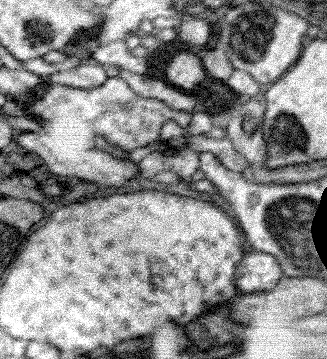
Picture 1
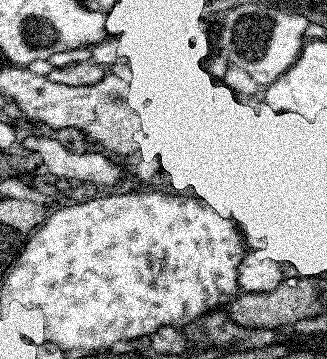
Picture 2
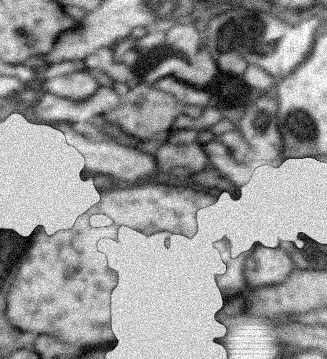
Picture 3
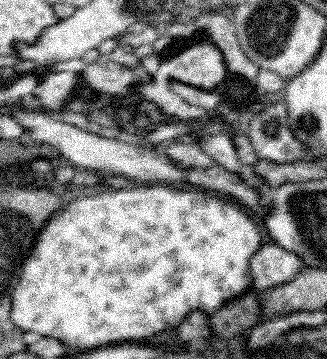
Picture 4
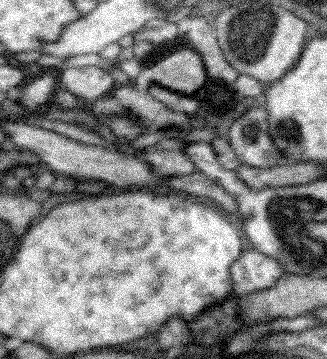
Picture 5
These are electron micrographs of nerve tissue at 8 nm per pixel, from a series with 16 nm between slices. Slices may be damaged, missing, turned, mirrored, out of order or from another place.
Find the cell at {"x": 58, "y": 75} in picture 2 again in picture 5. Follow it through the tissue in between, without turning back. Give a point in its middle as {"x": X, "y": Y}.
{"x": 90, "y": 83}

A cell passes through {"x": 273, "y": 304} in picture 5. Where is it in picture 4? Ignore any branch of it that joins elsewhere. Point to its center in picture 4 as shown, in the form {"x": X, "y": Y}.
{"x": 314, "y": 289}

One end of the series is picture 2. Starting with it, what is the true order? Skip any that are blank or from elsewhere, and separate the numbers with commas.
2, 1, 3, 5, 4

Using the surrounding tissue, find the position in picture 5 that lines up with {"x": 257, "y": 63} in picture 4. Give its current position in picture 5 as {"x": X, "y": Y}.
{"x": 237, "y": 69}

